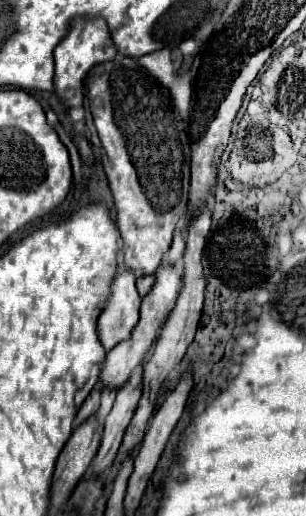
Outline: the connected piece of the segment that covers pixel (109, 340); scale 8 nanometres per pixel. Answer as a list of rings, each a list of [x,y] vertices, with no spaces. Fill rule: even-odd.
[[[118,265],[108,305],[98,317],[98,337],[106,351],[124,339],[130,339],[130,333],[140,317],[138,313],[140,295],[136,291],[136,275],[124,265]]]

